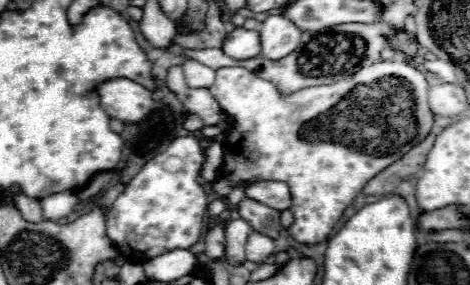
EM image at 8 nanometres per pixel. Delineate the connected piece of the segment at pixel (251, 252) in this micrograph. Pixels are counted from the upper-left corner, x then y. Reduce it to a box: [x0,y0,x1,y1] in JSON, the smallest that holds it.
[245,231,275,263]

